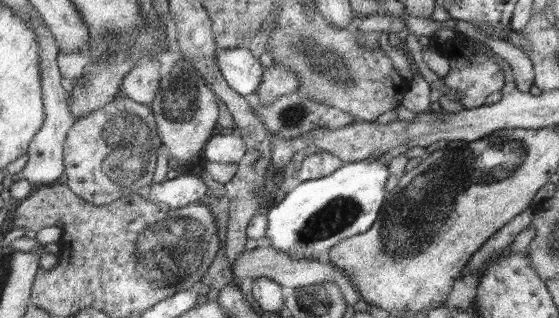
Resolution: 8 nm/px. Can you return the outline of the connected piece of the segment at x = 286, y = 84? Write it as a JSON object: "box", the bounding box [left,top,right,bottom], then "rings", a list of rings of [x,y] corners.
{"box":[254,63,301,104],"rings":[[[272,63],[271,66],[265,67],[263,80],[254,94],[258,96],[260,104],[271,104],[280,96],[296,92],[299,86],[301,81],[292,70]]]}

